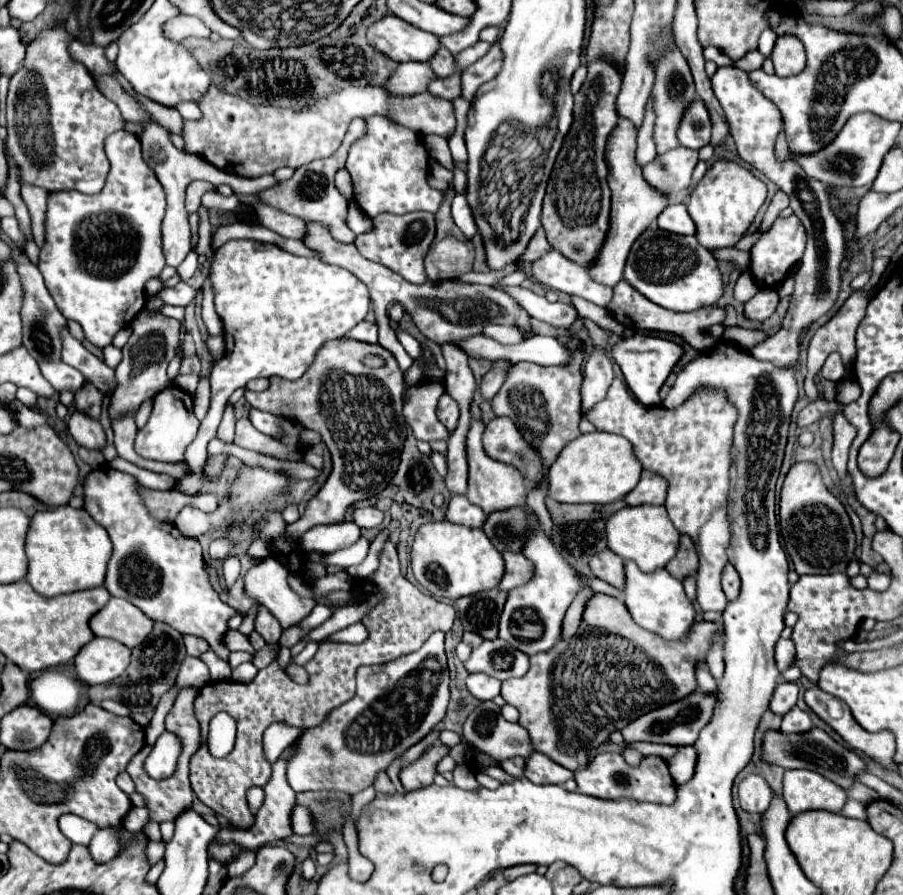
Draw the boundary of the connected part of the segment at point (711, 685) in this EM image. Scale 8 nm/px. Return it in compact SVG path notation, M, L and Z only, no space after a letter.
M701 661L701 663L697 663L697 683L699 683L699 687L701 687L701 689L705 689L707 693L709 693L711 689L715 689L715 687L717 687L717 681L715 681L715 677L709 673L707 661Z

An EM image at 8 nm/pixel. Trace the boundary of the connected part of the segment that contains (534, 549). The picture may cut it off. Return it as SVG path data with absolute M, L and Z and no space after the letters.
M535 521L533 527L529 527L529 539L525 541L525 547L521 549L521 553L533 563L533 579L509 591L509 597L499 621L499 637L527 655L547 651L561 639L561 621L565 617L565 611L569 609L571 601L577 597L577 593L585 585L595 593L602 592L613 597L622 595L622 591L601 579L589 579L585 583L577 575L577 571L569 563L565 563L565 559L561 559L559 551L555 551L551 539L545 535L539 521Z

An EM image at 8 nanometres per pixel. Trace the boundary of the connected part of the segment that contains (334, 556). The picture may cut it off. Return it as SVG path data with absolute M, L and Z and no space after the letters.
M361 535L361 539L357 543L353 543L353 547L347 547L347 549L337 551L337 553L331 553L331 555L325 555L323 561L327 565L337 565L337 567L359 565L367 557L369 545L371 545L371 541L365 535Z

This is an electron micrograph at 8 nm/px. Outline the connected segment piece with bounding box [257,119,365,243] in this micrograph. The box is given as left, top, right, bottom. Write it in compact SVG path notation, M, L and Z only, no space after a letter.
M353 119L349 129L347 129L347 135L341 143L341 147L337 149L337 165L335 165L335 157L329 157L329 159L319 159L319 161L313 161L305 167L299 167L293 177L277 187L271 187L269 191L261 191L257 193L259 201L269 205L269 207L275 207L283 213L289 213L289 215L295 215L299 217L301 221L305 223L321 223L321 227L325 227L333 239L337 241L345 241L345 243L353 243L353 233L349 231L349 227L345 225L345 217L347 217L347 199L337 191L335 183L333 183L333 177L335 177L335 171L345 167L345 159L347 159L347 151L349 147L361 139L361 135L365 135L365 119Z

